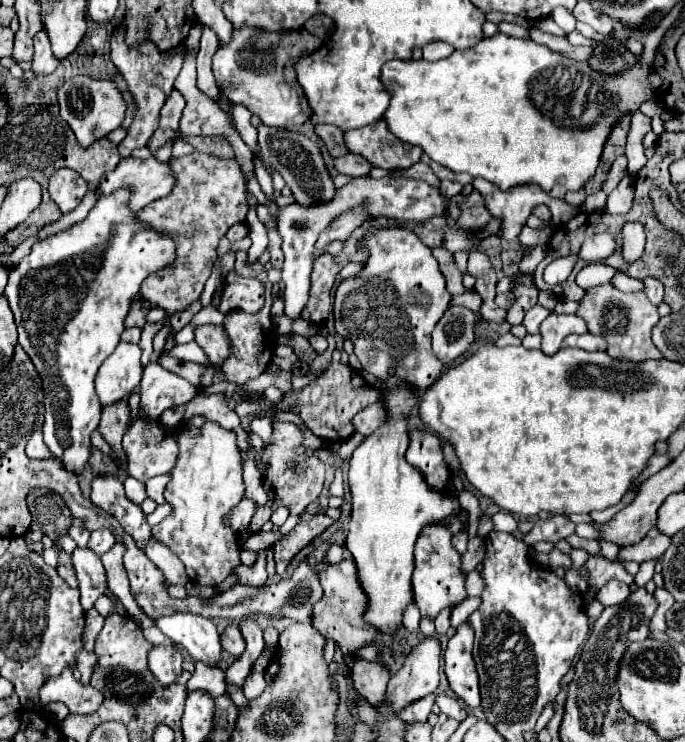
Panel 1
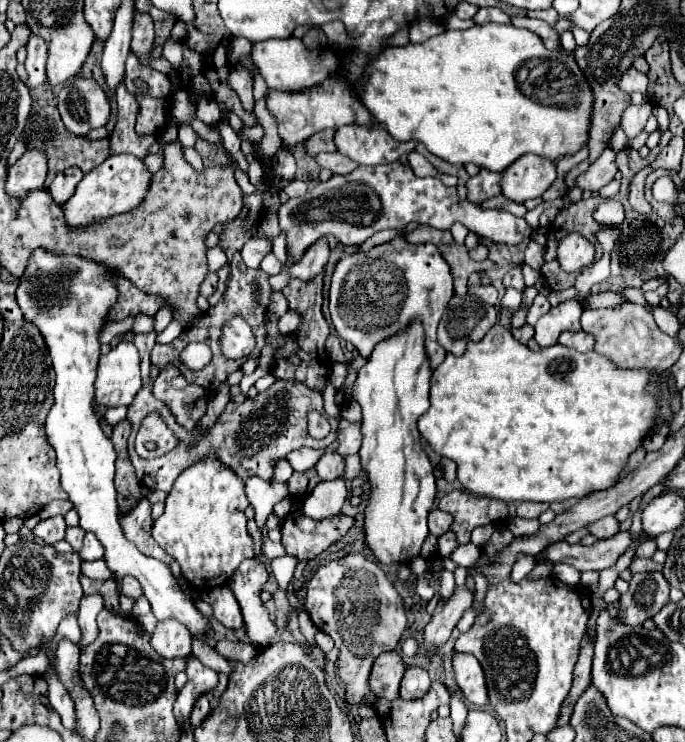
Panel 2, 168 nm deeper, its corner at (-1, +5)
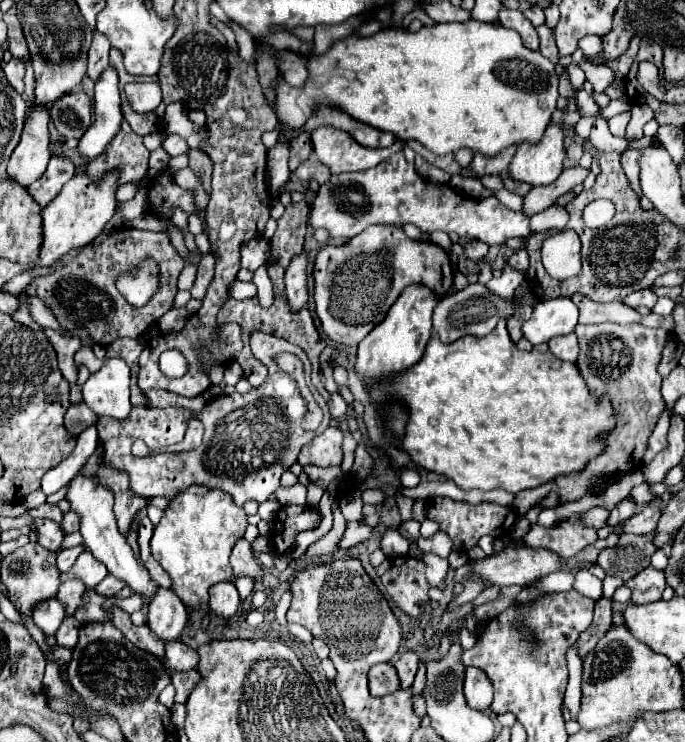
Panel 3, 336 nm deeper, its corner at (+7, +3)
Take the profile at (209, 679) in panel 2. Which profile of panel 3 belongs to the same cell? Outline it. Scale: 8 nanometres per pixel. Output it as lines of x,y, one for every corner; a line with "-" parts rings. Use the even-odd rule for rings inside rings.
167,641
165,643
165,663
175,671
189,671
195,669
199,655
195,649
185,645
183,641

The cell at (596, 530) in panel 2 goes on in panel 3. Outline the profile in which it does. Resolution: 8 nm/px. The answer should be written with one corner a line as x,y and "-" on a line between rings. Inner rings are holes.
627,495
619,505
615,505
613,509
611,509
611,517
609,517
609,525
619,525
619,523
623,523
623,521
627,521
633,513
637,511
637,507
635,507
635,501

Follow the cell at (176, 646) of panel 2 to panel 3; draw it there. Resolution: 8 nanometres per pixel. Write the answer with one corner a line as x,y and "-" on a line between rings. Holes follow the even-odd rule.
159,587
149,601
149,629
161,637
161,641
175,641
181,637
187,623
187,611
183,601
173,589

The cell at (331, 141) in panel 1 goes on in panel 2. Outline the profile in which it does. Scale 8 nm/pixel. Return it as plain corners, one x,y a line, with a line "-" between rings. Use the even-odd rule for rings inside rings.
327,129
327,131
321,131
321,133
311,135
307,139
307,153
315,157
321,151
337,151
333,137
335,137
335,131
333,129

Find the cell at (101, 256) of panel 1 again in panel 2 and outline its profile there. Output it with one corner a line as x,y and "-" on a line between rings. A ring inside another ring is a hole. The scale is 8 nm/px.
37,247
31,253
23,275
19,277
15,297
25,321
33,323
43,335
57,375
53,389
55,401
45,421
45,433
47,441
57,453
61,485
81,517
81,527
85,531
93,531
103,543
107,565
111,571
117,573
117,577
133,575
135,579
139,579
157,621
177,619
191,631
193,637
209,635
213,631
209,617
205,617
191,603
191,599
183,593
181,585
171,575
169,567
163,561
139,553
137,547
125,539
117,521
119,507
113,485
115,449
111,439
105,437
105,433
101,431
99,417
93,411
93,383
101,355
99,337
107,323
111,307
115,307
119,299
115,269
79,255
63,255
45,247

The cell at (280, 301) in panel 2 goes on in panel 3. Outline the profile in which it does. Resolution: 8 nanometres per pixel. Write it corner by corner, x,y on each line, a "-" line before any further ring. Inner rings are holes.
235,281
229,289
229,295
235,297
235,299
241,299
241,295
251,295
255,297
257,295
257,287
253,283
243,283
243,281

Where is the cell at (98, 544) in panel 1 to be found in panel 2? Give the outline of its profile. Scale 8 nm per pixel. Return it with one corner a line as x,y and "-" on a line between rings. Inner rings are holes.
89,531
85,535
85,541
83,541
83,551
79,553
79,557
83,561
95,561
95,559
101,559
105,555
105,547
99,543
99,539

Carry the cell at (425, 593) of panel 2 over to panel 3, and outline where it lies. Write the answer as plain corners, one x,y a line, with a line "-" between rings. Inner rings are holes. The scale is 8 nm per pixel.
423,553
421,561
425,563
425,575
427,575
429,585
431,587
439,587
441,581
445,579
445,575
447,575
447,569
449,569
447,559
437,557
435,553

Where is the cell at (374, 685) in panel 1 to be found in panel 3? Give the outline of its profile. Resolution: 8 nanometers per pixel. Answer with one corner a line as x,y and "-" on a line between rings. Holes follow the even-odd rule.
377,663
369,669
369,691
371,695
383,697
399,689
399,677
391,663

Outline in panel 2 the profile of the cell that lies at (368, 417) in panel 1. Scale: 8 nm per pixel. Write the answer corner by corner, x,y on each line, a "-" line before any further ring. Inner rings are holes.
341,419
339,429
337,429
337,439
339,439
337,453
341,453
341,455
357,453
359,447
361,447
361,441
363,441
361,423
353,423
353,421

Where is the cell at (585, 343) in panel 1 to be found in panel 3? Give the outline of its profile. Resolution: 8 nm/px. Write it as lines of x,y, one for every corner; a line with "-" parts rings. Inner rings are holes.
569,333
569,335
563,335
563,337
555,337
549,341
549,351
561,359
561,361
571,361
575,363
577,361
577,353
579,353
579,347
577,347
577,335
575,333

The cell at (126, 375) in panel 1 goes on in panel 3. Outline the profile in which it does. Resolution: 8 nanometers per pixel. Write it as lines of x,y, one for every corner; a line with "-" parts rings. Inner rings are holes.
107,359
81,389
83,403
99,417
125,419
131,411
129,403
129,367
123,359

